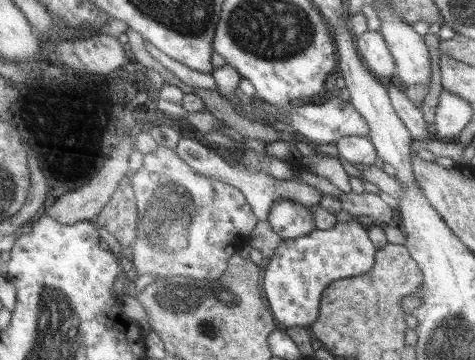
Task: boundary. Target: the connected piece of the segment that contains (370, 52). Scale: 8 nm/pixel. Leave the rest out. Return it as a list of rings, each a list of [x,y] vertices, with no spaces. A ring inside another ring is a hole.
[[[379,31],[355,36],[355,46],[364,65],[379,79],[396,74],[396,64],[386,40]]]

